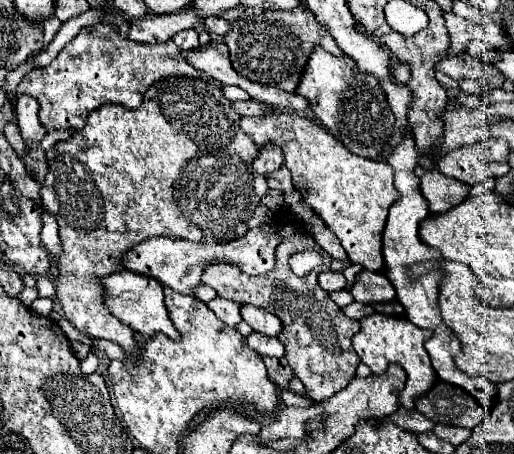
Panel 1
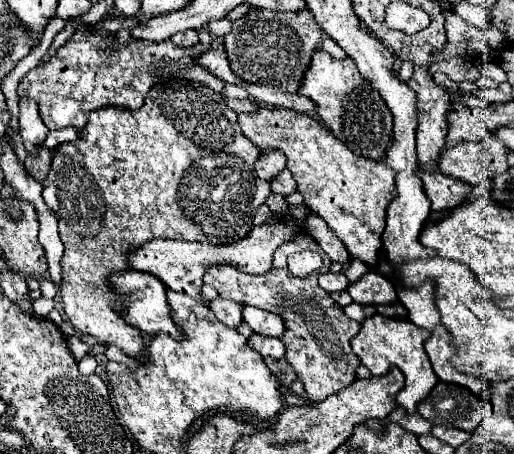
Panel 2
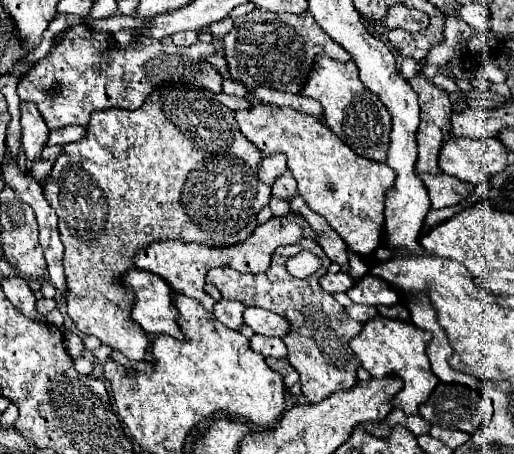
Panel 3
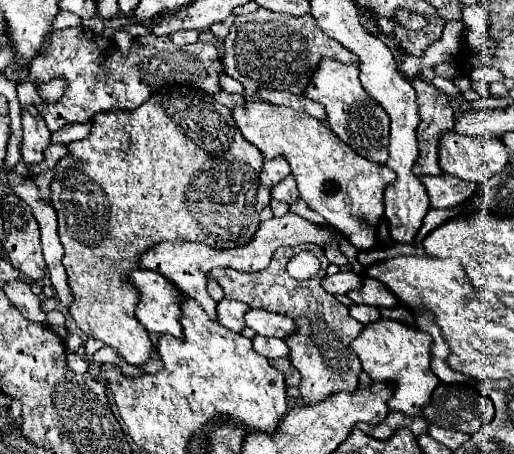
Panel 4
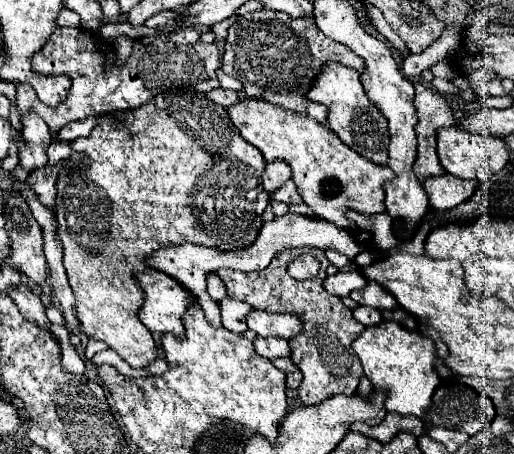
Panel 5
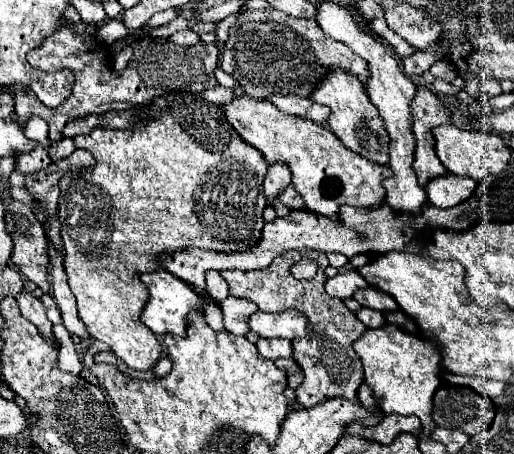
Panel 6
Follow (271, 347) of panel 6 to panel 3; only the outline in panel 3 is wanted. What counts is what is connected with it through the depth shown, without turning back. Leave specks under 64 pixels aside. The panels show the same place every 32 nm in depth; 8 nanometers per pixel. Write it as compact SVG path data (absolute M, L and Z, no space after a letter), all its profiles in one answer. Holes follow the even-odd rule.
M254 334L252 340L250 340L250 346L262 354L264 358L284 358L288 354L288 348L286 344L282 342L282 338L268 338L268 336L260 336L260 334Z

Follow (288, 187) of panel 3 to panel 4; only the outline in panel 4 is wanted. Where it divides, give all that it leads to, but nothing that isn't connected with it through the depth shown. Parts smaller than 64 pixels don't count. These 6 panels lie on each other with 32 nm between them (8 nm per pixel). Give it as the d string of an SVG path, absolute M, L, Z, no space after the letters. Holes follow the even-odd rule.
M288 176L286 180L282 180L276 188L272 188L272 198L274 200L280 200L280 202L286 202L286 204L294 204L300 196L296 192L296 182L292 176Z

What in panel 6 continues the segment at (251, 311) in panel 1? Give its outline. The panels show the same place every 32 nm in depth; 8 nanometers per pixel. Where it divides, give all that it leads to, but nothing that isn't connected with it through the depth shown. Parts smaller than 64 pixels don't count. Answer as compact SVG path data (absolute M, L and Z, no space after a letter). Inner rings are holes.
M282 310L282 312L256 312L250 316L248 326L260 338L288 338L296 340L306 334L308 318L296 310Z

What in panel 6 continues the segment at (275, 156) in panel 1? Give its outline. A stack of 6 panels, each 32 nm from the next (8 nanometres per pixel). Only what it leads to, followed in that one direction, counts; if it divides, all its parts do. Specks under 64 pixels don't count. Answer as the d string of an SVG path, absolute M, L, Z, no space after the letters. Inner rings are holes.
M284 164L268 166L266 178L264 178L264 196L270 204L278 202L278 196L284 192L284 188L290 184L290 172Z

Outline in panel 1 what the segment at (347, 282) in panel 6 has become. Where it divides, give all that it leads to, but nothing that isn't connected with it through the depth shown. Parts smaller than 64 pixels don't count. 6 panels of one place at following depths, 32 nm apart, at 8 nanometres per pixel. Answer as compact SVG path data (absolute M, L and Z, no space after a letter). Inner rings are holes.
M322 272L318 276L318 284L326 290L326 292L332 292L332 290L344 290L346 288L346 278L342 272Z

